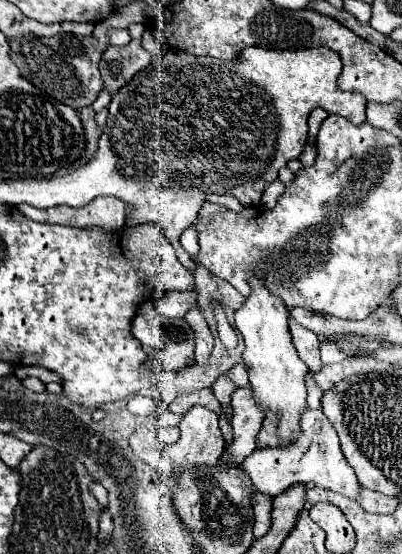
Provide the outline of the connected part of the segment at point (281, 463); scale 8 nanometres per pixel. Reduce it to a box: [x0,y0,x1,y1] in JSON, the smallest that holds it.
[243,409,359,497]

